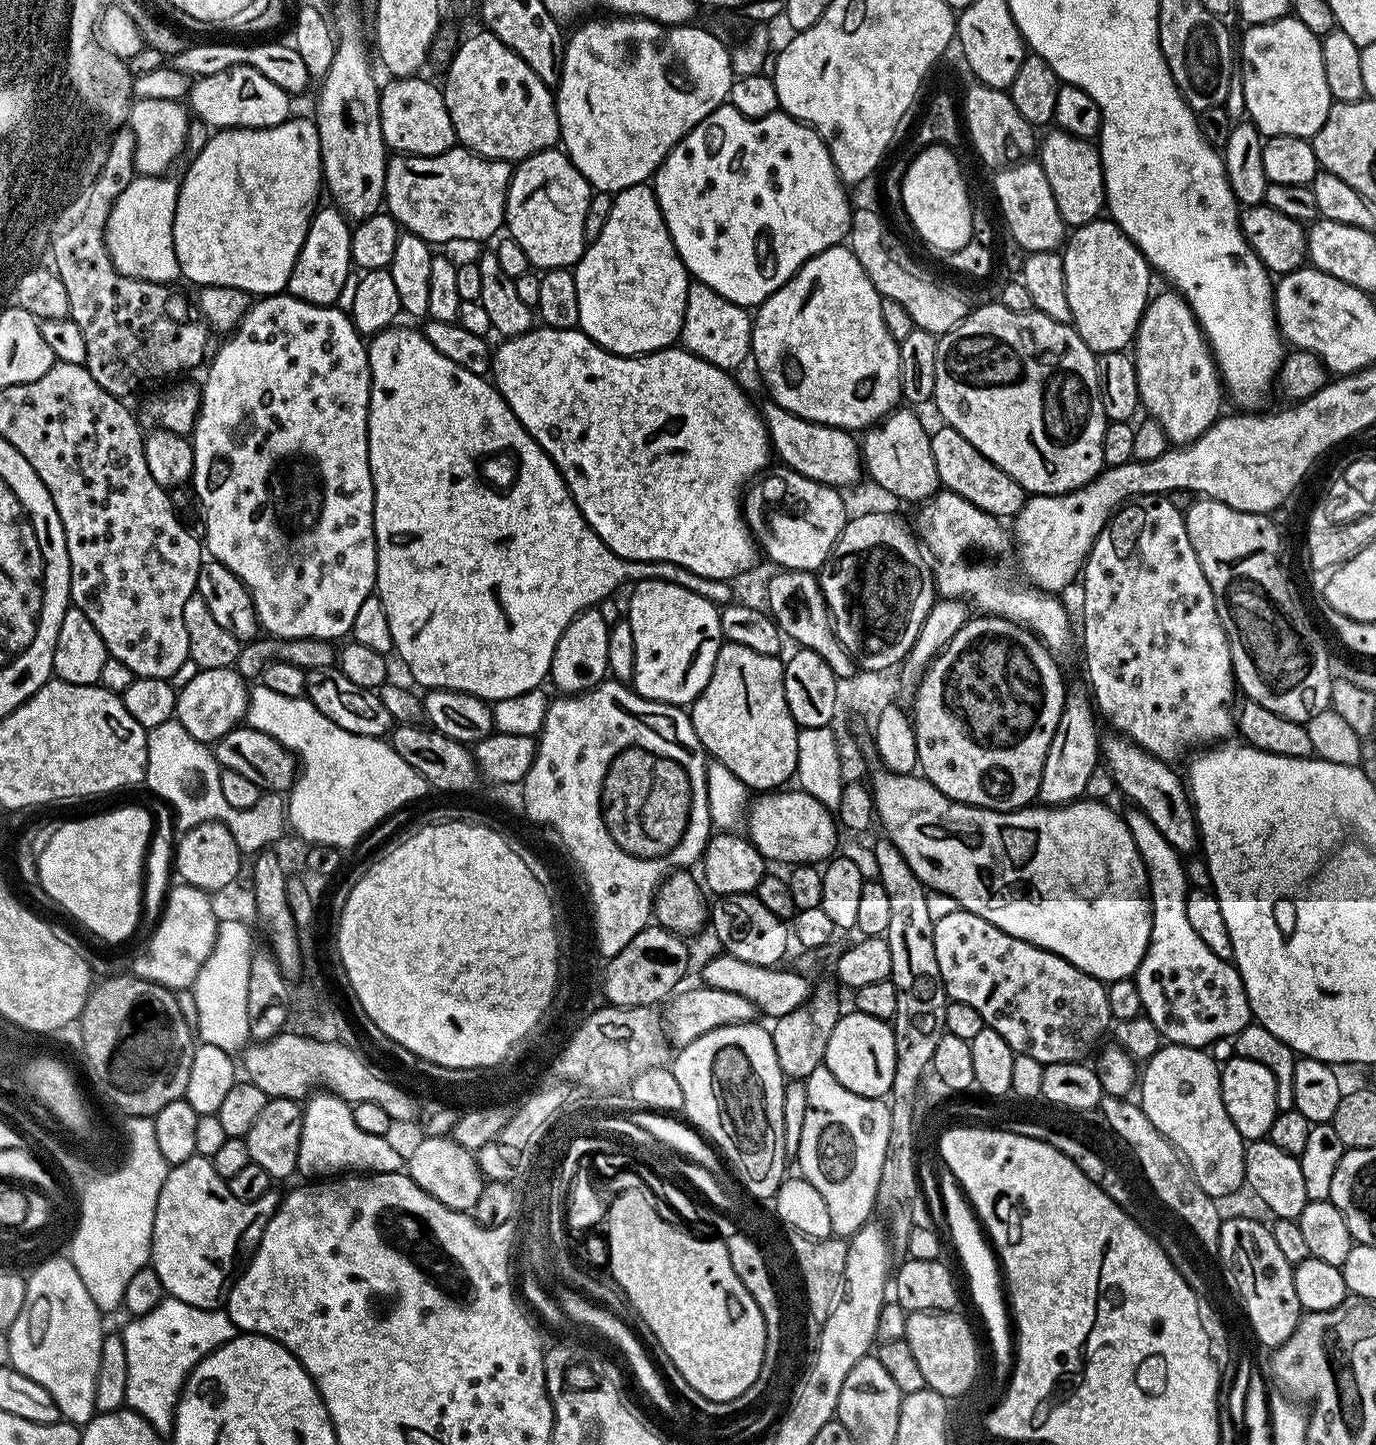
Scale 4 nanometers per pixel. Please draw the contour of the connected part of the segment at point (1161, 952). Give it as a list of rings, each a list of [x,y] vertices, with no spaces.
[[[1135,806],[1123,813],[1124,821],[1128,823],[1130,834],[1140,851],[1144,869],[1148,875],[1148,891],[1152,902],[1152,929],[1150,942],[1146,946],[1146,954],[1138,966],[1134,977],[1138,986],[1138,998],[1142,998],[1143,1015],[1151,1018],[1154,1026],[1158,1026],[1161,1037],[1169,1044],[1181,1044],[1191,1048],[1207,1049],[1208,1044],[1215,1040],[1234,1038],[1253,1019],[1252,1007],[1240,977],[1232,960],[1223,960],[1198,938],[1198,933],[1192,929],[1186,918],[1186,898],[1190,885],[1185,872],[1185,861],[1181,853],[1172,848],[1170,842],[1158,832],[1154,822]]]

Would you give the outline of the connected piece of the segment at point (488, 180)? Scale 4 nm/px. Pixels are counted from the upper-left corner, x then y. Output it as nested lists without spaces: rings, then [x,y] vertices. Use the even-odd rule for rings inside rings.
[[[453,146],[437,156],[389,155],[384,183],[384,204],[404,232],[413,232],[429,245],[451,240],[484,240],[505,227],[504,203],[512,181],[513,165],[506,160],[487,160],[463,146]]]

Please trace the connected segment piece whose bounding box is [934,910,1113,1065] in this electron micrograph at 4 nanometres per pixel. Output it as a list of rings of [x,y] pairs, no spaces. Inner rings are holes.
[[[959,910],[934,923],[934,954],[938,954],[938,970],[949,1001],[966,1003],[981,1015],[987,1027],[998,1030],[1006,1038],[1013,1052],[1034,1058],[1039,1064],[1083,1061],[1084,1055],[1113,1023],[1108,989],[1101,981],[1078,970],[1058,954],[998,930],[986,918],[978,918],[978,914]]]

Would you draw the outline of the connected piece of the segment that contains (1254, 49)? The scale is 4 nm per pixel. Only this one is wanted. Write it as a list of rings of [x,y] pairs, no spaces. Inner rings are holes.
[[[1291,14],[1243,31],[1244,37],[1238,40],[1238,67],[1244,78],[1247,119],[1265,137],[1315,136],[1334,103],[1322,66],[1321,37],[1306,30]]]

